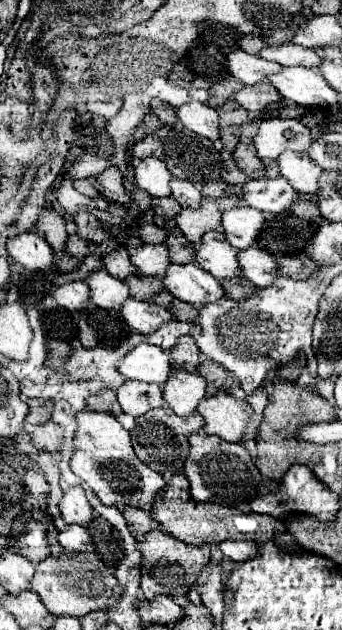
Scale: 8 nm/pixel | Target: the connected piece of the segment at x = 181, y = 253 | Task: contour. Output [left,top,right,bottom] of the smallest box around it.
[165,231,193,263]

